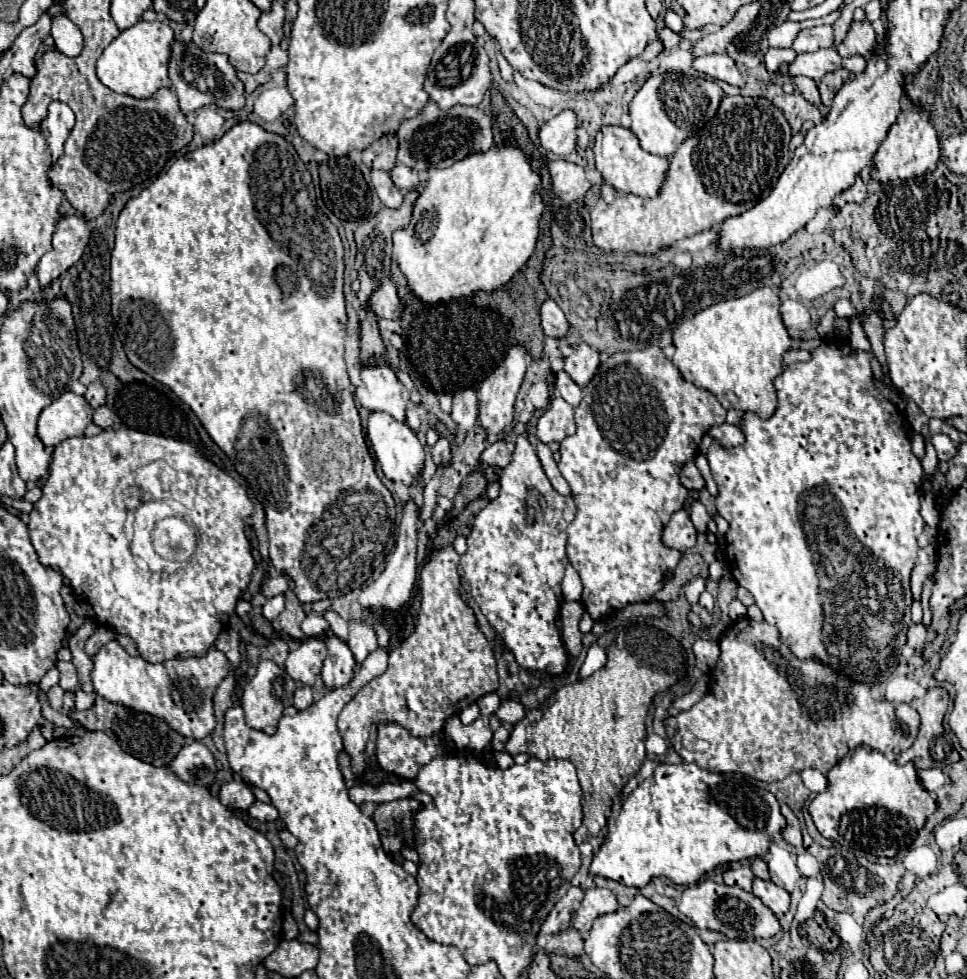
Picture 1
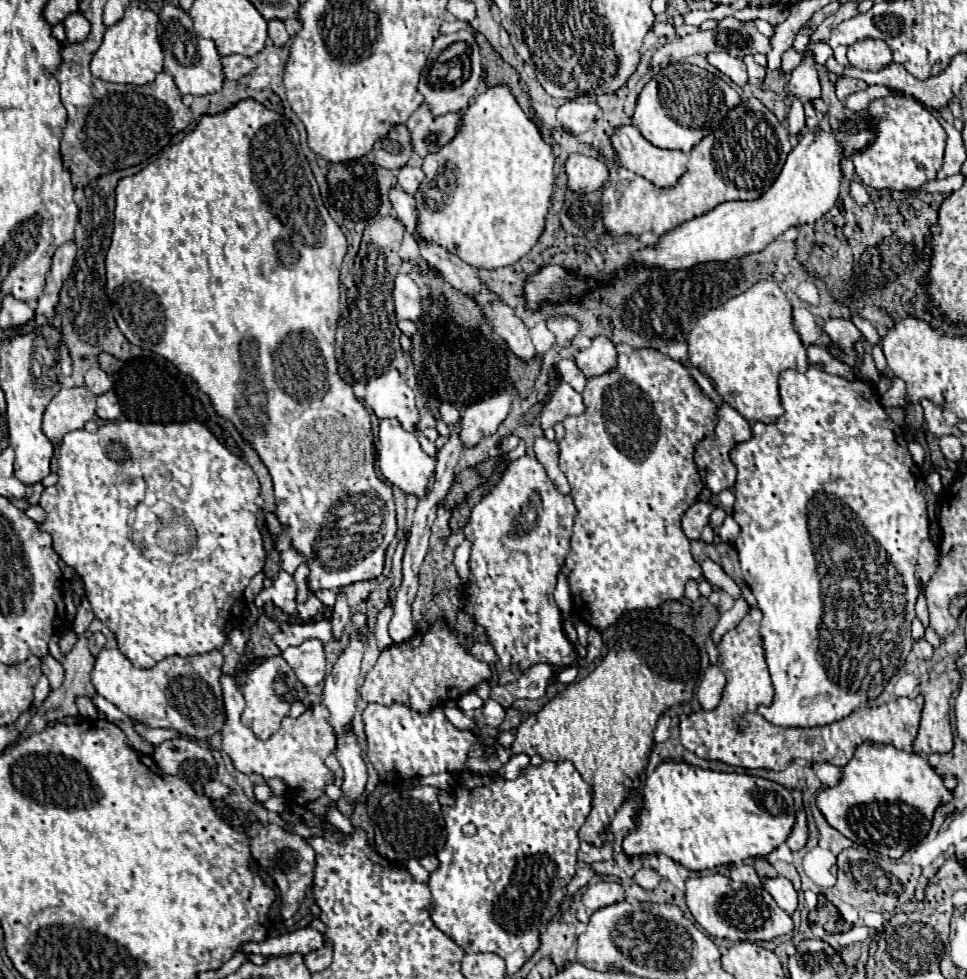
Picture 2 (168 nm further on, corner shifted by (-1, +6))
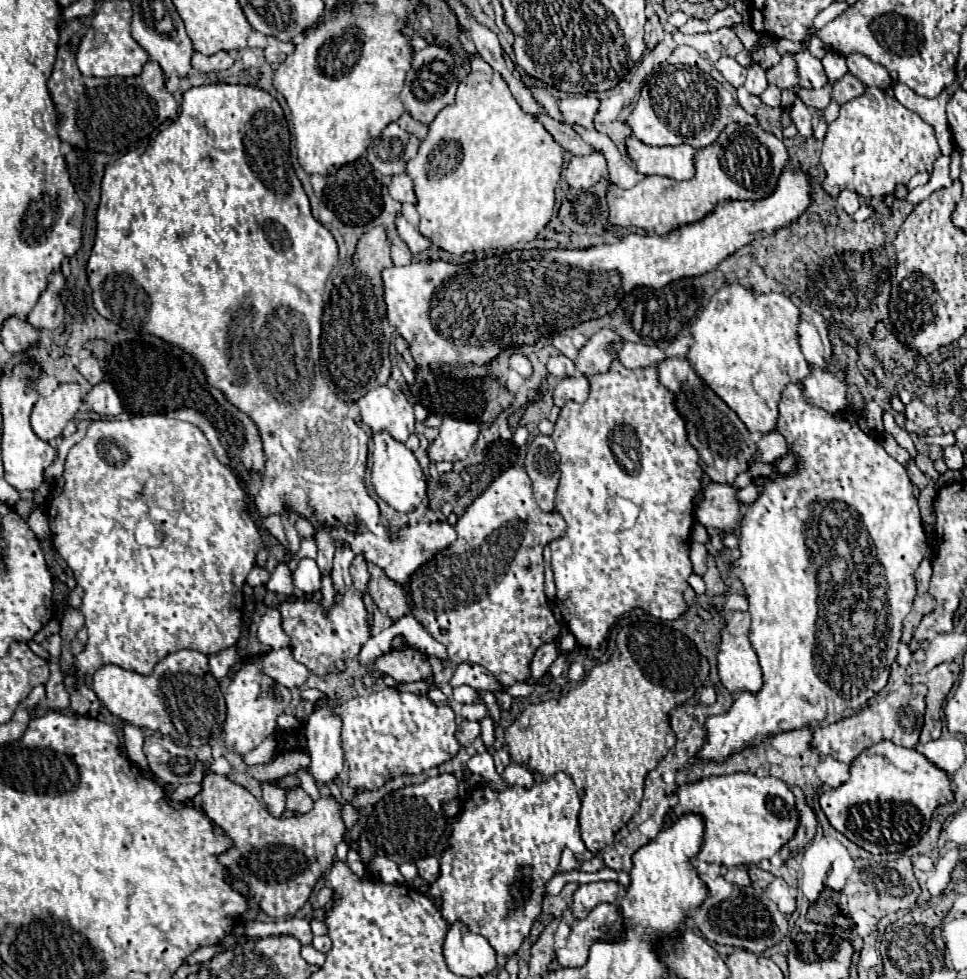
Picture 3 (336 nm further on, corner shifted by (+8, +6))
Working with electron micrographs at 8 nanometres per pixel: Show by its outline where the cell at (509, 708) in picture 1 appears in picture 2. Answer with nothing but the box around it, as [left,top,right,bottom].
[483,700,505,728]

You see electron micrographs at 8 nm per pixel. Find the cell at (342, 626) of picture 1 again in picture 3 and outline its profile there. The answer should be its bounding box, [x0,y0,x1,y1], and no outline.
[294,558,320,594]

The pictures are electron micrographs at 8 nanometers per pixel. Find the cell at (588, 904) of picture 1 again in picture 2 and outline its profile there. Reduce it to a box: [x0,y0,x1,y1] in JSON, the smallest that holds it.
[577,882,623,924]

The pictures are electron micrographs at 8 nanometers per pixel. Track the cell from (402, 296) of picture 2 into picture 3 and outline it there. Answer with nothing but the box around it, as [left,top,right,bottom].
[382,170,812,368]

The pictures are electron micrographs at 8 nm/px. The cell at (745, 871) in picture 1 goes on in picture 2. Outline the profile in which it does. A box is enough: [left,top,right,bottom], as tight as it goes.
[731,864,761,887]

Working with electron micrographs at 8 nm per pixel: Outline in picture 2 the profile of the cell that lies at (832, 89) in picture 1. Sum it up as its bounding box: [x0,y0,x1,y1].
[835,76,867,104]

